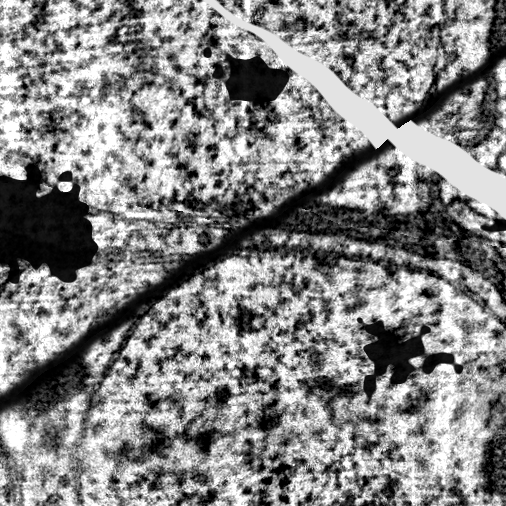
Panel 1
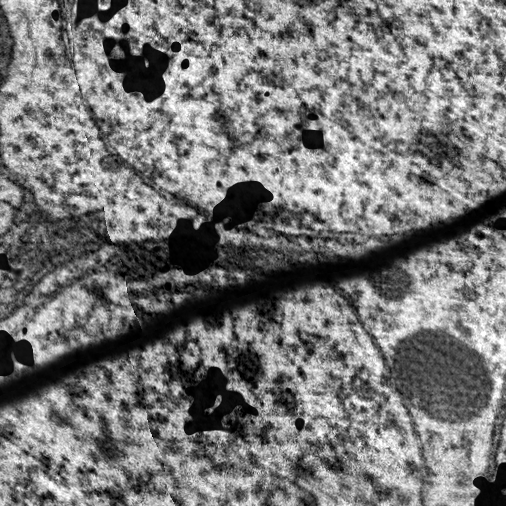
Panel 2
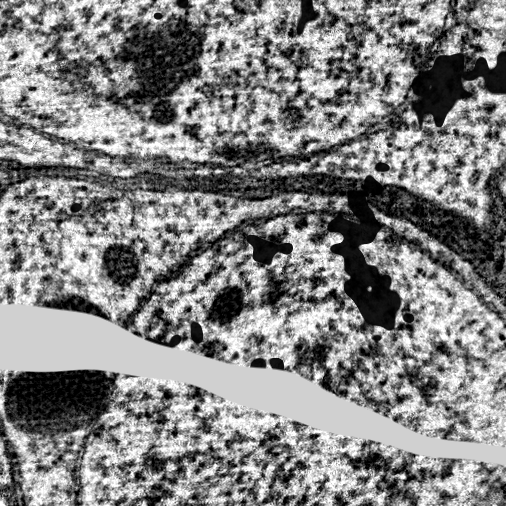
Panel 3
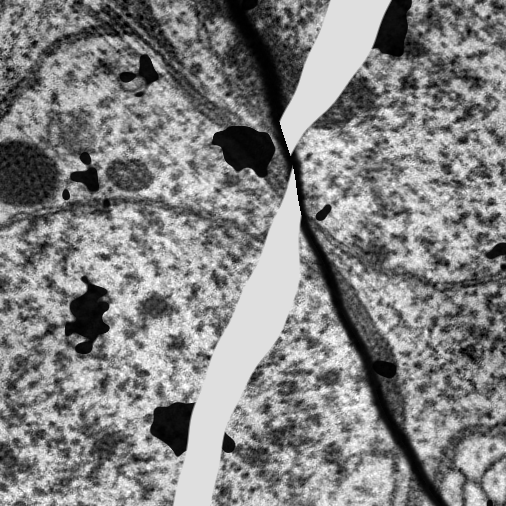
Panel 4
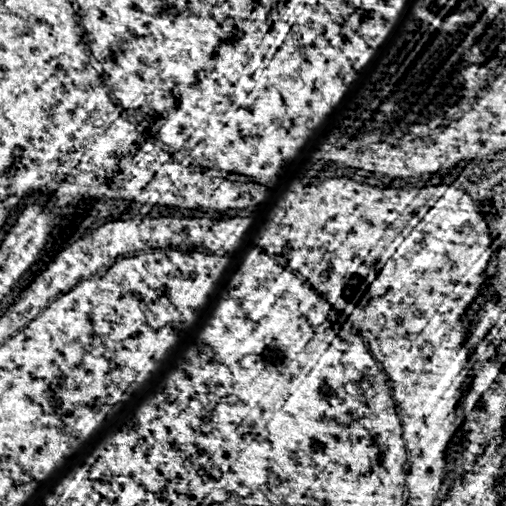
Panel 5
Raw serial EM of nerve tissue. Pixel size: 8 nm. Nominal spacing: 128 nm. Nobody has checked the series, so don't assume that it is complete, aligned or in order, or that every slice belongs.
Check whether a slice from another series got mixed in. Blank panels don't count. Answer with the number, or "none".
none

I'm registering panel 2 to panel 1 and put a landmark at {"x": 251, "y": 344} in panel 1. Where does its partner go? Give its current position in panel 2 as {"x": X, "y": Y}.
{"x": 238, "y": 326}

